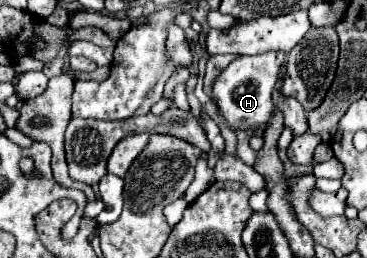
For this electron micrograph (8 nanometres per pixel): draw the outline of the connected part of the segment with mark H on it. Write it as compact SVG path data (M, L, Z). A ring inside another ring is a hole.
M269 51L265 55L241 55L231 61L225 71L217 77L213 85L213 95L217 97L219 115L227 121L233 129L255 129L265 125L273 113L273 99L269 97L275 91L279 69L285 63L283 51Z

